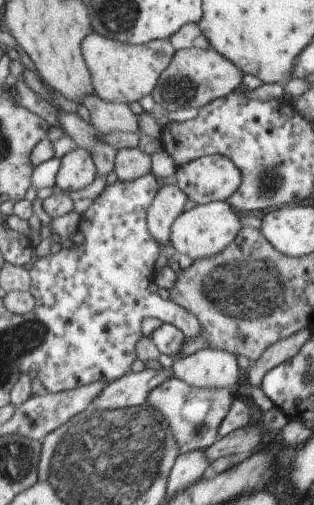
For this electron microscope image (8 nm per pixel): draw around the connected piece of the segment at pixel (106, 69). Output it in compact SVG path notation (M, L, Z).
M99 33L90 34L85 38L83 54L90 68L94 92L103 100L127 105L152 94L161 72L174 58L171 43L170 39L156 39L145 45L131 45Z

